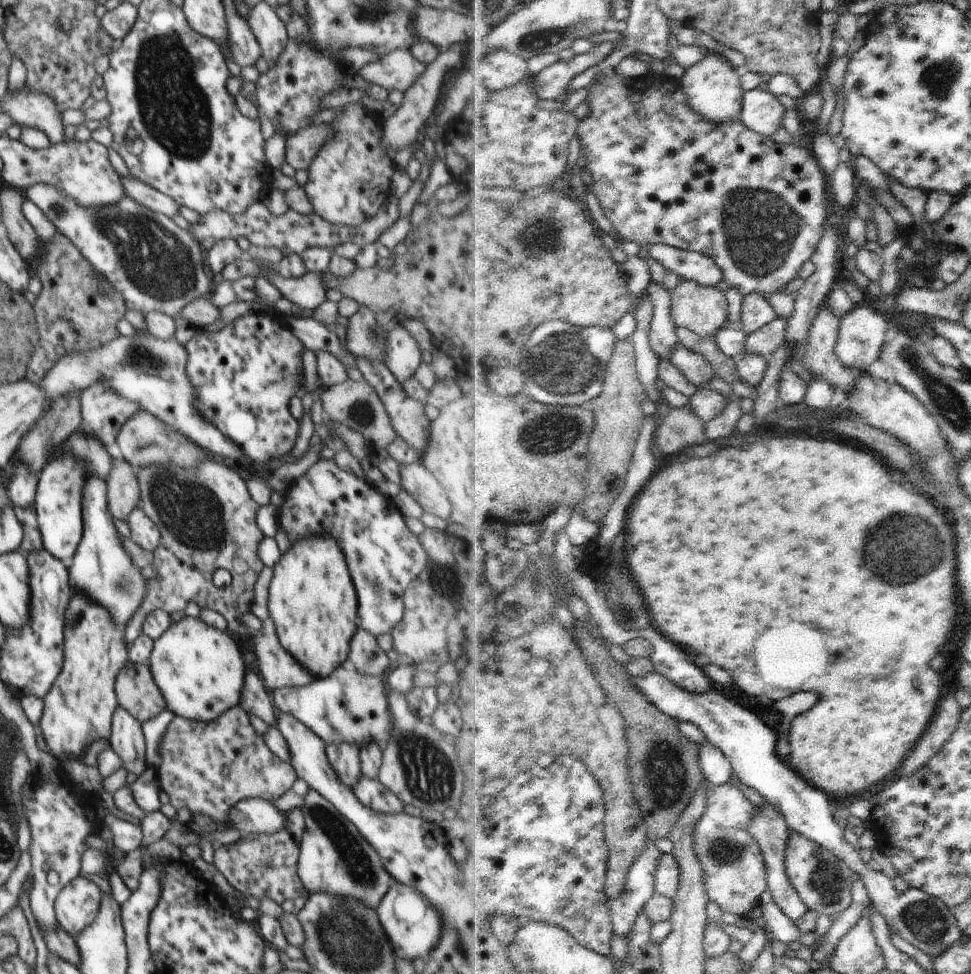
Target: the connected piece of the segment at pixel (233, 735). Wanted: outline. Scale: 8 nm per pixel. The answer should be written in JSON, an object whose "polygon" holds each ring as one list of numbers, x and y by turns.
{"polygon":[[239,705,210,722,175,716,158,744,160,764,155,769,165,800,176,810,188,808,192,818,207,816,221,828,229,827,228,812,239,800,259,797,275,801,297,779,291,764,270,752]]}

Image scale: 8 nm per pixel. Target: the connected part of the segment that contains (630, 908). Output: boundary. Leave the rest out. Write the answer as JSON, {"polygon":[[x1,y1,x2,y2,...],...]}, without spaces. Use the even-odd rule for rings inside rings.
{"polygon":[[652,842,649,850,632,866,624,896,620,900,610,901,615,934,629,940,646,904,657,894,660,860,662,850]]}

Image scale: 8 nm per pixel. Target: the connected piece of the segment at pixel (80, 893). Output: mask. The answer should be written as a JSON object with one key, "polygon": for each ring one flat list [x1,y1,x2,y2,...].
{"polygon":[[79,875,60,890,54,902,56,922,72,936,90,926,99,914,103,892,88,878]]}

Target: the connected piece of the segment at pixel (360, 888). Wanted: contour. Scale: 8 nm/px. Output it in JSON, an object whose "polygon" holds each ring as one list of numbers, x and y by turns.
{"polygon":[[316,790,308,791,299,809,304,816,305,830,300,842,297,874,308,893,323,891,342,898,356,898,368,908,376,909,388,892,392,878,384,870,378,852,374,852,366,838]]}

